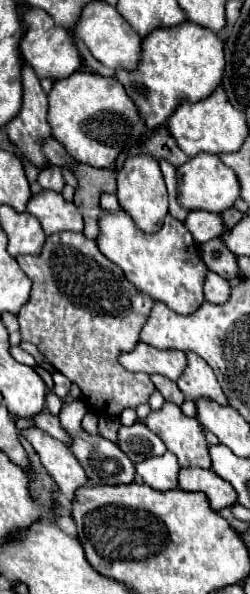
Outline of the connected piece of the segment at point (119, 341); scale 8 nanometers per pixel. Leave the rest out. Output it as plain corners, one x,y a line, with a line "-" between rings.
60,231
48,235
40,255
18,255
16,257
22,271
32,279
32,291
28,303
20,309
20,335
24,341
30,341
38,351
52,363
56,371
66,375
72,383
82,389
84,401
102,415
120,415
122,409
136,409
140,403
148,403
154,385
146,373
130,373
118,361
120,351
130,351
138,343
142,325
152,309
152,299
138,291
132,283
126,281
120,267
108,261
96,247
96,243
82,233

